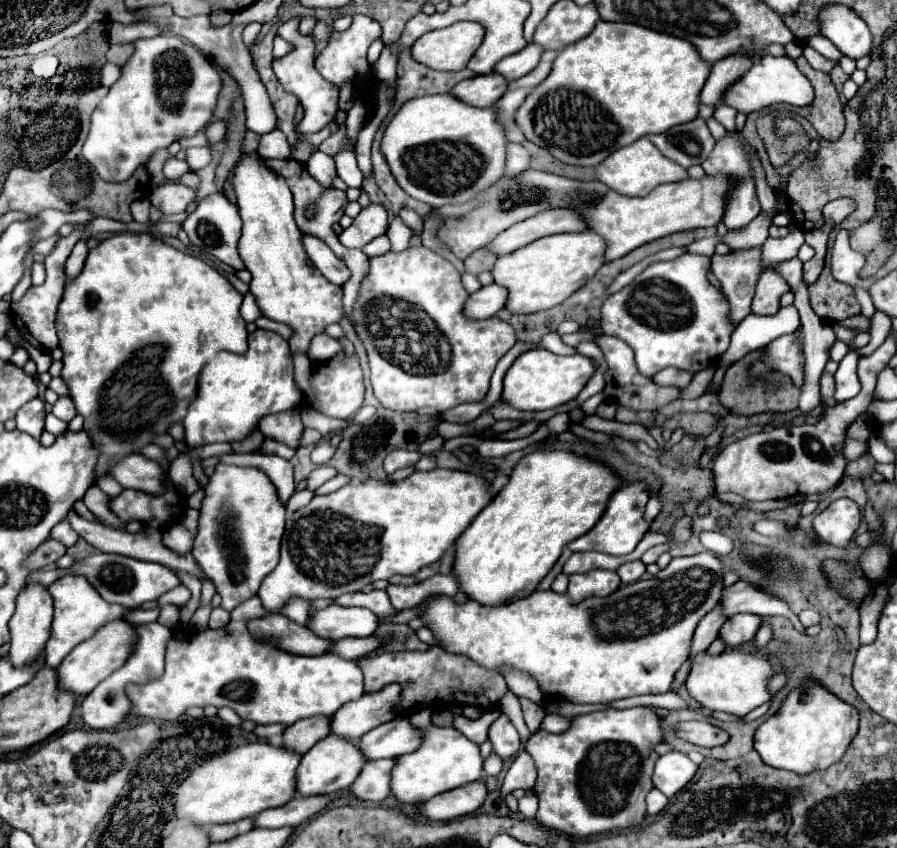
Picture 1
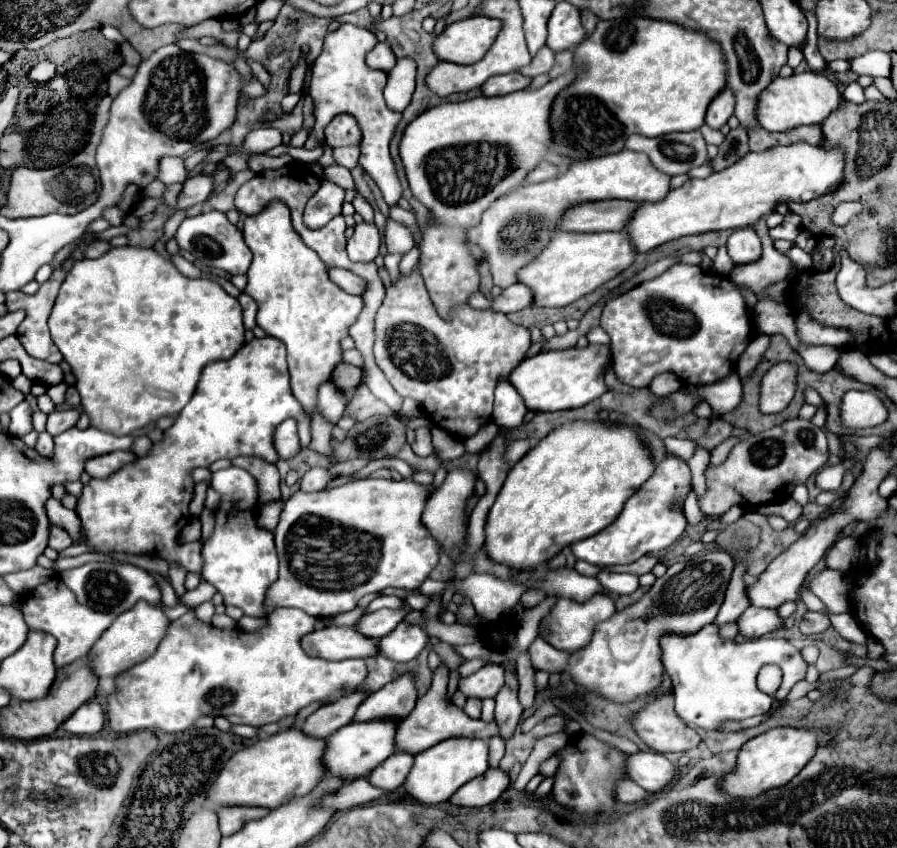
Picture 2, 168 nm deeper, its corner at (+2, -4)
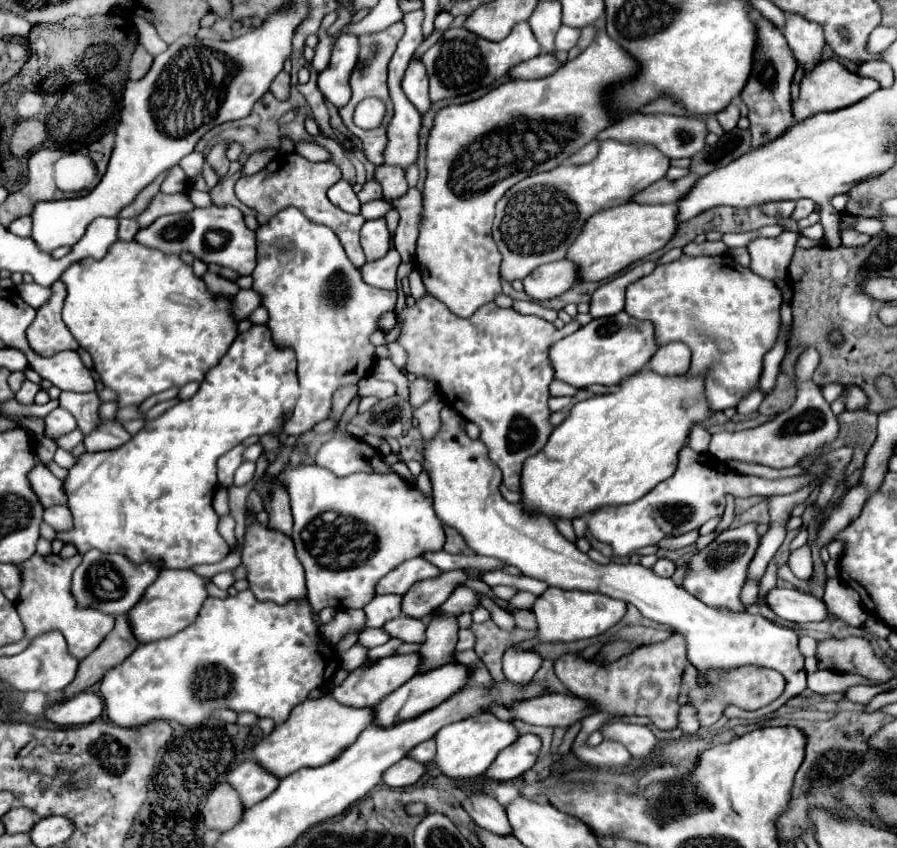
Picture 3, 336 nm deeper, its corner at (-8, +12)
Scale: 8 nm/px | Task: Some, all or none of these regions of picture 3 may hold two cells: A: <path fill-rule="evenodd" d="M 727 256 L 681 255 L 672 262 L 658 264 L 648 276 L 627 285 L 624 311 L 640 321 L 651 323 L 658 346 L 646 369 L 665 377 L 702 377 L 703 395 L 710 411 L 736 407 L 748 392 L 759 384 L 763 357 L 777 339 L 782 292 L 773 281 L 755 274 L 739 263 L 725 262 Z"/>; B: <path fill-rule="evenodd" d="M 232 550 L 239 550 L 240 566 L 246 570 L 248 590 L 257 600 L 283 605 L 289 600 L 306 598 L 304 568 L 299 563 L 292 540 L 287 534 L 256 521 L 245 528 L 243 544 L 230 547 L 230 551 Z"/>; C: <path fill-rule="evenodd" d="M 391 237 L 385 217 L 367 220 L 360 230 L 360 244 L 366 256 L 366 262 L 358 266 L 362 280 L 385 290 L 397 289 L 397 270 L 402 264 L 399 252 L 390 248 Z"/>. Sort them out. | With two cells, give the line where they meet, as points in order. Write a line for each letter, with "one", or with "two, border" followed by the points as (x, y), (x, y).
A: two, border (658, 347), (674, 341), (684, 343), (691, 354), (686, 374)
B: one
C: two, border (390, 249), (382, 256), (366, 261)

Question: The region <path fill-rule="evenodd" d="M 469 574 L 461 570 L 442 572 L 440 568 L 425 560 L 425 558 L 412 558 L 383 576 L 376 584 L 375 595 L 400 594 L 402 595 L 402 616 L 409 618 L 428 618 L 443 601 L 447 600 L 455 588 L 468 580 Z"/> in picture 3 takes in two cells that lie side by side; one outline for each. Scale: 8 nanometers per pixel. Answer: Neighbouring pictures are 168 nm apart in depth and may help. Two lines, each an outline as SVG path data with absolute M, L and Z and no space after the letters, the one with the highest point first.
M412 558L383 576L376 584L375 595L404 595L413 584L441 575L442 571L425 558Z
M461 570L442 572L441 575L417 582L402 595L402 616L428 618L455 588L468 580L469 574Z

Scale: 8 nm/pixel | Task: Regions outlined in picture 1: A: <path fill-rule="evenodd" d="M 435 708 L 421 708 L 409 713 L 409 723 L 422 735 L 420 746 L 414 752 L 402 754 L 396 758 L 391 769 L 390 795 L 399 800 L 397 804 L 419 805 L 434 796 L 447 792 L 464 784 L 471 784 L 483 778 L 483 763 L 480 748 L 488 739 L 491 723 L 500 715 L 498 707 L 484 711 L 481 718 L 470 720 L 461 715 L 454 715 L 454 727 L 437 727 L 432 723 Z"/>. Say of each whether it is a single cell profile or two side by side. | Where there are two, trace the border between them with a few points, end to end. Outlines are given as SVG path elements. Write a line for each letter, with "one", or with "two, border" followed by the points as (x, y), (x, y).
A: two, border (453, 727), (466, 736), (479, 745)

